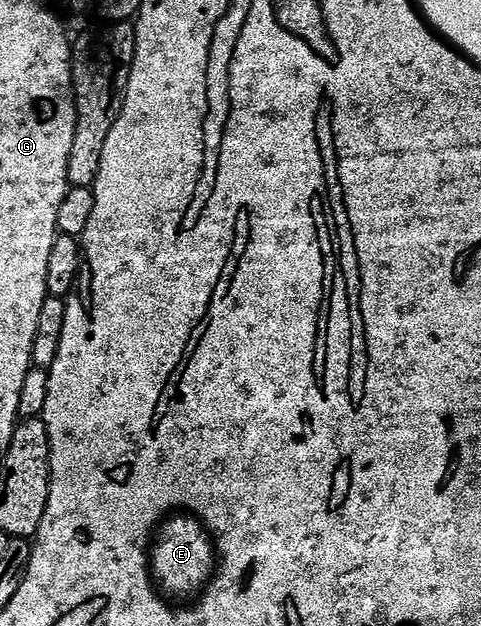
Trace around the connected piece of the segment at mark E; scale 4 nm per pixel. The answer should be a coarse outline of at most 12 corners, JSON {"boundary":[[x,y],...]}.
{"boundary":[[187,513],[150,547],[161,596],[188,601],[214,574],[214,544]]}

